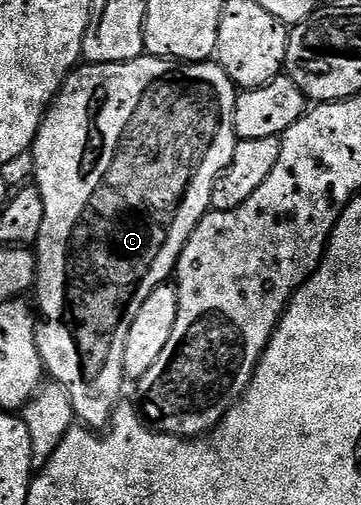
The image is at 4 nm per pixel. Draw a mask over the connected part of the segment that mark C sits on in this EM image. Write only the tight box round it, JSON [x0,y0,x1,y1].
[33,56,237,432]

